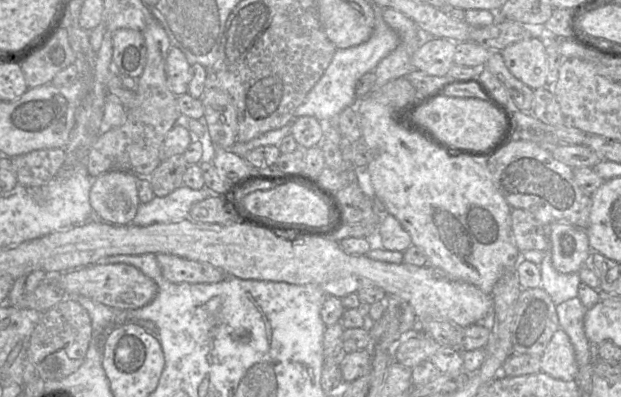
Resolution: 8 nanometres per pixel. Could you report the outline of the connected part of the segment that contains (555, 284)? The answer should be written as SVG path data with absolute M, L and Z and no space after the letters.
M551 249L529 250L521 253L523 260L534 263L540 270L540 287L549 295L555 306L578 296L581 283L578 273L560 273L552 265Z

